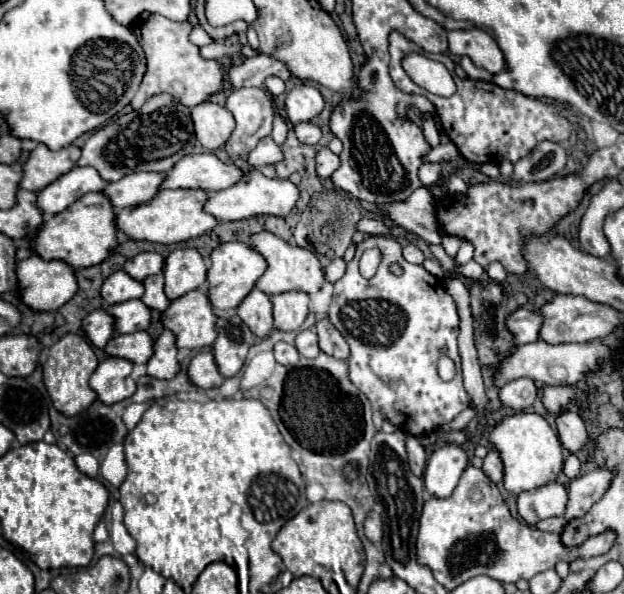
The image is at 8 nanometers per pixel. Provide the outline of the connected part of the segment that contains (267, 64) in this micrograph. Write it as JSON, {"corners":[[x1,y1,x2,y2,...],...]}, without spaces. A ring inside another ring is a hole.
{"corners":[[255,55,245,59,239,65,231,65,227,69,227,81,237,89,237,87,263,87,263,81,267,77,281,77,283,81,287,81,289,69,285,67,285,63,269,57,269,55]]}

